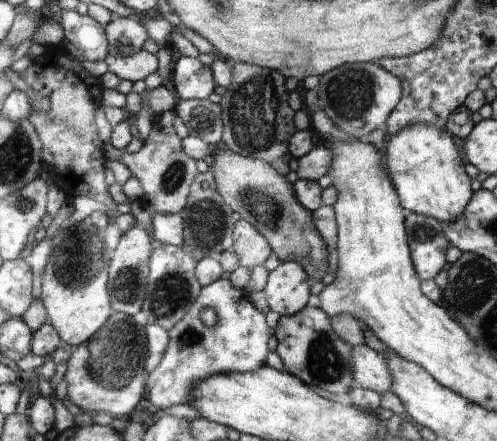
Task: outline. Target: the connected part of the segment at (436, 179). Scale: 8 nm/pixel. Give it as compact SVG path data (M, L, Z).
M464 104L451 114L444 128L420 122L386 138L383 150L388 174L391 174L400 202L406 210L439 219L443 223L456 221L466 212L467 204L472 200L472 182L464 172L464 164L450 134L462 142L468 138L475 125L471 113Z

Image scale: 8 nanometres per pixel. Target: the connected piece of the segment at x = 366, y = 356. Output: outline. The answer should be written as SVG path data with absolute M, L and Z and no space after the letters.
M366 344L354 348L354 375L358 386L384 394L391 390L393 376L385 357Z

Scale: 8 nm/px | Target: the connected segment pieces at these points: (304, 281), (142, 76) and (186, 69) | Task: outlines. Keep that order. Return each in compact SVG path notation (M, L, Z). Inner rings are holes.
M288 261L269 272L264 293L272 311L280 316L299 313L310 298L310 280L300 263Z
M143 49L138 54L127 57L108 55L106 62L111 72L114 72L121 80L132 82L146 80L160 68L158 54Z
M183 55L173 71L175 86L184 100L206 100L216 92L215 70L198 57Z

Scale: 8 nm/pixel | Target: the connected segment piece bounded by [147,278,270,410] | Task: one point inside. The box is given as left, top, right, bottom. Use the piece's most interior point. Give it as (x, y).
(239, 343)

